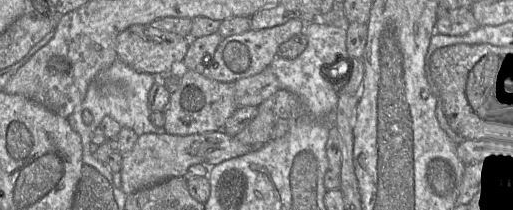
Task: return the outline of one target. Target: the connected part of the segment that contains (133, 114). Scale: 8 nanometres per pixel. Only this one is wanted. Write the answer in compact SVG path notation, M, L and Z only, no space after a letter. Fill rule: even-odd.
M118 58L108 69L100 72L93 82L88 86L88 90L83 102L78 105L74 112L67 118L70 126L81 137L83 146L83 163L96 168L110 183L110 178L106 176L104 168L108 168L104 163L98 161L90 152L92 132L99 126L104 117L111 117L122 127L132 129L138 136L148 133L158 133L161 129L154 126L150 121L151 109L149 107L148 96L155 83L163 85L163 76L167 74L151 74L137 72ZM84 110L89 110L93 120L90 124L85 124L82 120Z

